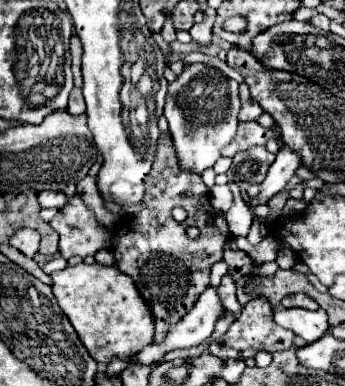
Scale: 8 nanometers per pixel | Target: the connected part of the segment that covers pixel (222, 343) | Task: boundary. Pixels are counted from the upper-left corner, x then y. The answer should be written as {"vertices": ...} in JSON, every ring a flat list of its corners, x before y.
{"vertices":[[257,297,257,299,251,299,243,307,239,319,233,321,229,331,221,339,217,339,217,341,213,341,209,345,209,351,219,359,229,359,229,357,247,359,247,357,255,357,255,353,259,353,259,351,275,353,275,351,289,349,293,345,293,337,295,337,293,331,283,329,277,323,273,323,273,307,271,307,271,303,265,297]]}

